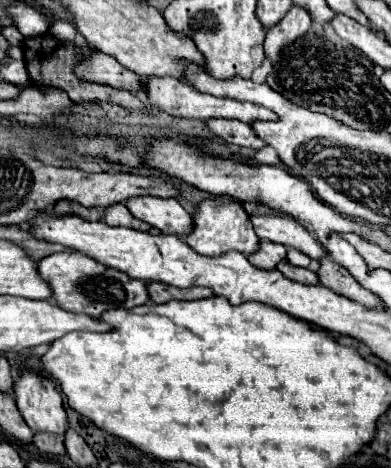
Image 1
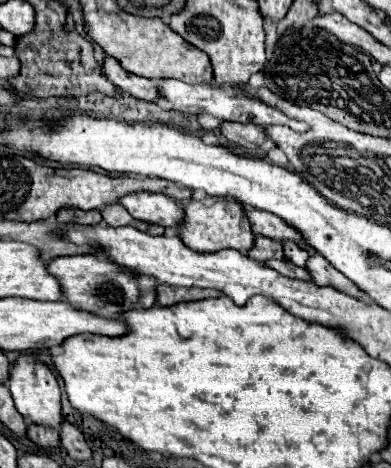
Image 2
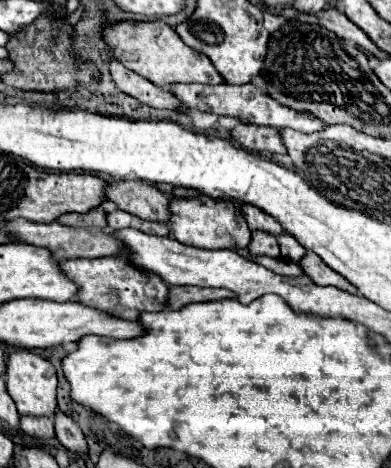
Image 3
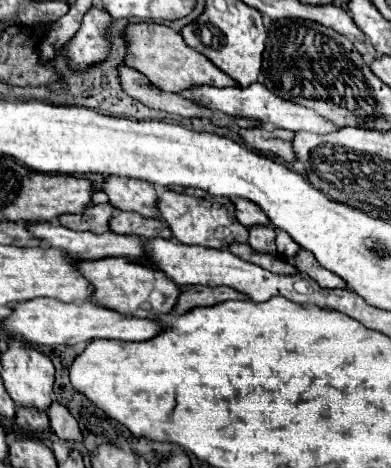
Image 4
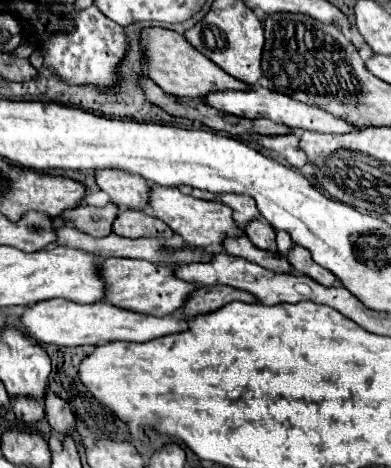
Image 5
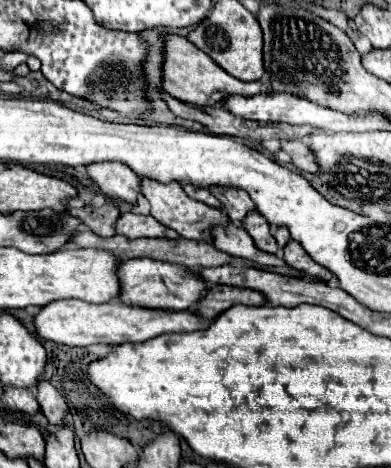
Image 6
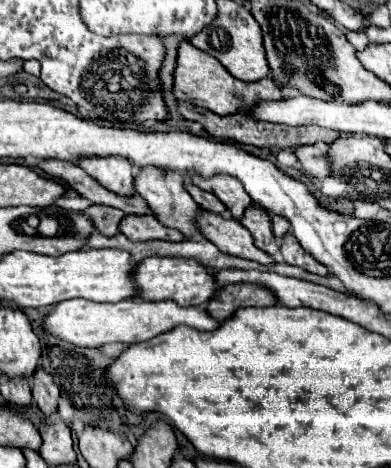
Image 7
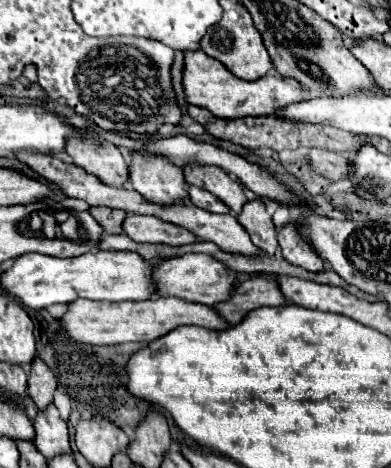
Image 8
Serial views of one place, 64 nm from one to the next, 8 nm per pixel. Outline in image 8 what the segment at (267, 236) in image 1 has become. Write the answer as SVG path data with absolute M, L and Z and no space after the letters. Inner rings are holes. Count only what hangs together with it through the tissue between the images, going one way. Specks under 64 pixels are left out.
M196 164L192 166L194 168L182 168L186 182L212 192L232 210L234 216L238 216L242 212L242 206L248 202L242 184L220 168L196 168Z

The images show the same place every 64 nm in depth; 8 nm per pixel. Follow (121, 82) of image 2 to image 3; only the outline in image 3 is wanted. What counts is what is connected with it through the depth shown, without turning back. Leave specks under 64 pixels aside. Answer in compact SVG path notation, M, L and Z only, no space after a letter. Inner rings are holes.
M116 58L110 60L110 74L112 74L112 80L116 82L116 86L124 94L130 94L132 98L136 98L142 104L148 104L152 108L170 108L170 110L180 108L180 102L172 96L170 90L160 88L154 82L130 72Z

